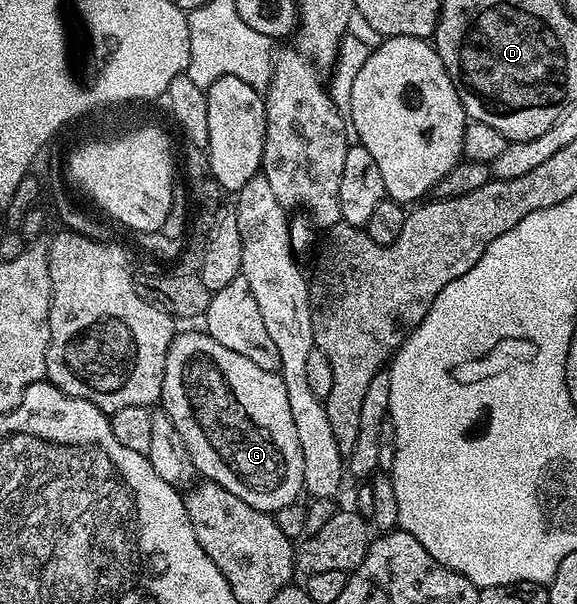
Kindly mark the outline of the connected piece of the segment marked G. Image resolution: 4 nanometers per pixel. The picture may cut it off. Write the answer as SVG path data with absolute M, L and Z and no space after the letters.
M188 330L177 333L172 339L170 348L166 352L166 368L162 380L162 392L160 393L159 405L165 414L170 416L178 436L182 436L182 444L186 444L186 452L192 463L196 465L197 475L203 476L207 481L226 488L226 492L234 492L238 500L246 500L250 508L258 508L265 514L274 515L276 510L286 505L295 503L304 490L304 465L302 464L302 448L298 448L298 431L294 429L294 416L290 416L290 399L286 397L286 384L280 379L279 373L274 370L263 370L254 364L254 360L246 360L246 356L238 356L238 352L230 352L230 348L222 348L208 335L207 332L200 334L196 330Z

